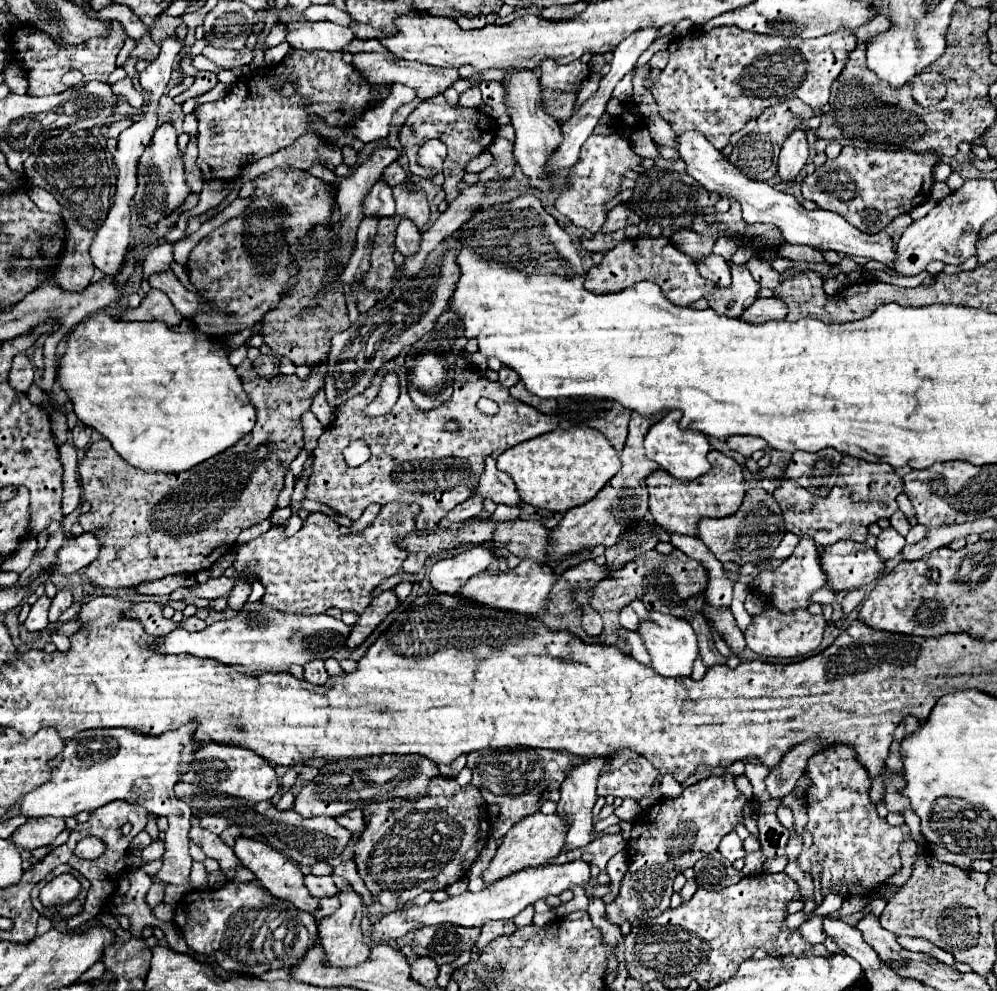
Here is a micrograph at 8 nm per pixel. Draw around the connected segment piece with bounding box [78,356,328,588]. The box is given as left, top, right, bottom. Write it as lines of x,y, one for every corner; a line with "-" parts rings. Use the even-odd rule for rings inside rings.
324,356
324,358
320,360
320,364
312,366
312,372
310,372
310,376
308,376
306,380
300,380
298,376
282,376
282,374
278,374
278,376
266,380
266,378
260,378
260,376
256,374
256,370
244,372
244,376
240,376
240,380
244,378
244,392
248,394
250,404
256,408
256,426
252,428
250,434
246,434
242,440
238,440
232,448
228,448
226,452
220,452
218,456
214,456
214,458
210,458
210,460
206,460
206,462
202,462
202,464
198,464
196,468
190,468
188,472
182,472
182,474
166,474
166,472
146,474
146,472
140,472
138,468
132,468
132,466
112,448
112,444
110,444
108,440
92,442
90,448
86,450
84,460
82,460
80,466
78,466
78,474
80,474
84,498
92,504
92,510
90,510
88,514
82,514
82,516
78,518
78,522
82,524
82,528
84,528
86,532
94,532
94,534
98,536
98,540
102,542
102,548
100,548
98,558
86,568
86,572
84,572
86,578
88,578
92,584
104,586
104,588
130,588
130,586
136,586
136,584
140,584
140,582
164,578
164,576
170,576
170,574
196,574
198,570
210,568
220,556
224,556
224,554
234,546
234,542
236,542
236,538
238,538
238,534
240,534
242,530
246,530
246,528
250,528
250,526
254,526
254,524
266,520
266,518
274,512
274,508
276,508
276,504
278,504
278,494
280,494
280,490
284,488
284,474
286,474
286,470
290,468
290,462
292,462
292,460
300,454
300,450
304,448
304,440
302,440
302,414
304,414
306,410
310,410
312,400
314,400
314,394
316,394
320,388
324,388
324,378
326,378
326,372
328,372
326,362
328,362
328,356
-
228,482
238,482
238,484
236,484
238,490
230,490
230,492
224,490
224,484
228,484

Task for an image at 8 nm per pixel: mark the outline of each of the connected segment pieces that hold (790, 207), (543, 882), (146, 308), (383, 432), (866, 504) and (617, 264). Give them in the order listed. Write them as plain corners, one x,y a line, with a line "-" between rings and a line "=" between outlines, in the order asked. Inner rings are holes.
684,132
676,136
678,140
678,156
686,162
686,174
692,176
694,180
698,180
704,188
712,190
712,192
722,192
732,196
734,200
738,200
742,204
742,218
746,224
758,224
758,222
770,222
774,226
780,228
784,240
788,244
806,244
812,246
816,250
834,250
838,254
846,254
846,256
860,256
860,258
872,258
882,262
884,266
892,264
892,260
896,258
894,254
894,246
892,246
892,236
897,229
906,228
912,224
913,219
909,213
901,214
895,218
880,234
868,236
858,232
858,228
854,228
852,224
848,224
842,216
828,212
828,210
806,210
798,204
798,200
786,192
776,190
774,186
766,184
766,182
756,182
746,178
736,166
732,166
726,156
722,152
718,152
708,140
706,136
702,136
700,132
=
574,860
562,866
544,866
544,868
524,868
512,876
506,876
504,880
498,880
496,884
486,886
482,892
464,892
460,896
452,896
446,902
428,902
426,906
414,906
408,910
398,910
376,924
370,926
370,938
374,942
382,940
398,940
406,936
408,932
422,928
426,924
458,924
458,926
482,926
488,920
508,920
514,918
520,910
524,910
528,904
534,904
536,900
544,900
548,896
560,896
562,892
570,890
572,886
608,886
610,876
606,872
600,872
596,878
590,876
590,864
582,860
=
151,288
138,308
128,308
122,314
124,320
160,320
168,326
176,326
184,320
184,316
172,306
168,296
156,288
=
456,364
454,392
450,400
438,408
428,412
420,410
408,396
406,384
402,384
400,398
394,408
384,416
368,418
362,410
378,394
382,382
380,372
386,372
386,368
376,372
364,392
336,408
336,422
324,430
314,450
314,472
308,480
306,498
324,502
350,520
358,520
370,504
382,506
392,500
404,500
416,502
422,508
416,528
432,528
432,524
446,516
446,512
474,494
478,478
484,472
484,460
494,450
502,446
508,450
558,426
556,416
542,414
536,408
512,398
506,386
488,380
472,364
-
484,396
498,404
498,414
488,416
478,410
476,402
-
450,420
458,422
454,432
446,432
444,428
-
352,440
364,440
372,450
372,458
358,468
350,468
342,456
342,450
=
848,456
844,466
846,470
842,476
842,490
830,492
826,498
810,494
794,480
780,482
778,490
774,492
774,500
782,510
788,532
794,532
796,536
810,536
814,544
822,548
842,538
864,542
868,538
870,524
890,518
898,510
896,496
902,492
902,480
890,464
870,464
=
640,236
636,240
626,240
624,244
618,244
614,250
604,254
602,266
590,268
584,280
584,288
596,294
612,294
642,280
656,282
664,292
664,296
676,306
690,306
692,302
696,302
714,288
714,284
708,284
708,280
704,280
698,274
694,260
684,252
680,252
678,248
674,248
672,242
664,236
660,238

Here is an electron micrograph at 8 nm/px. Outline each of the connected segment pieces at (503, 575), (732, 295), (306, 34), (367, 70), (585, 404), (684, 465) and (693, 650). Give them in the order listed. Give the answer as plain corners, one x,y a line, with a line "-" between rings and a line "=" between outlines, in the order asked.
522,560
522,564
516,570
492,574
482,572
468,580
464,588
456,592
456,596
502,612
520,612
520,614
536,614
540,608
544,608
544,602
548,598
548,592
552,590
552,584
558,580
554,570
550,566
540,566
536,560
=
732,264
732,288
714,288
712,294
706,296
708,308
716,314
740,318
742,312
756,300
756,292
760,284
752,278
746,264
=
284,6
276,18
276,24
286,26
286,42
292,48
324,48
324,50
342,50
354,36
348,26
334,22
310,22
302,12
294,12
290,6
=
358,52
358,54
354,54
354,64
358,64
360,72
364,72
368,82
372,82
372,84
394,84
394,82
400,82
404,86
414,88
420,100
428,100
432,96
438,96
438,94
446,92
456,80
460,80
458,70
454,70
454,68
440,70
440,68
432,68
432,66
426,66
426,64
420,64
420,62
396,60
392,56
388,58
384,54
376,54
376,52
=
558,400
556,416
560,418
562,428
586,424
600,430
618,452
624,448
630,410
614,400
=
670,410
662,420
658,420
650,432
646,434
644,440
644,448
646,448
646,456
654,462
660,464
662,470
666,470
668,474
672,474
678,480
696,480
698,476
702,476
704,472
710,470
710,464
706,460
706,454
710,450
708,438
702,432
690,430
690,428
680,428
678,422
682,418
680,410
=
656,612
654,622
640,622
638,634
644,638
644,644
650,652
650,658
652,658
652,668
660,676
690,676
694,660
698,658
696,634
694,634
690,622

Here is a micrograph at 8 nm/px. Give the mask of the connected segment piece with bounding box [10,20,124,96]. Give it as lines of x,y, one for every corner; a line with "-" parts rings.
112,22
112,36
108,40
88,40
88,44
80,44
76,48
64,48
58,46
48,34
36,30
36,28
18,28
12,34
10,48
14,50
20,60
24,60
24,70
28,72
28,94
30,96
48,96
64,92
66,86
62,82
62,76
68,70
80,70
84,74
84,82
100,80
106,82
108,76
116,70
116,56
124,44
124,28
120,22

